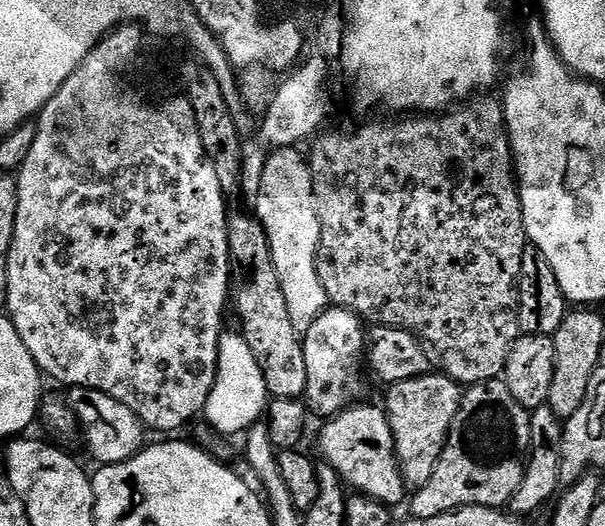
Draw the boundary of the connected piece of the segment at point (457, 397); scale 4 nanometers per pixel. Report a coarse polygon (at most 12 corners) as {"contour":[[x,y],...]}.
{"contour":[[388,385],[385,417],[410,489],[435,474],[462,385]]}

